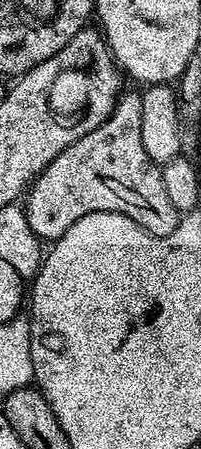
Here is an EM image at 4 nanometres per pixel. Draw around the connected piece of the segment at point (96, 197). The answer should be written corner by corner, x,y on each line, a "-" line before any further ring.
123,93
114,105
114,111
97,126
88,132
76,144
64,148
60,156
56,156
46,165
42,173
35,178
28,187
24,198
26,219
36,232
36,236
43,240
53,240
62,235
76,220
88,216
92,212
116,212
128,216
140,228
156,236
168,236
172,228
176,228
180,211
172,208
172,200
168,200
168,191
164,188
162,166
153,162
144,152
144,140
140,137
140,116
142,115
141,93

